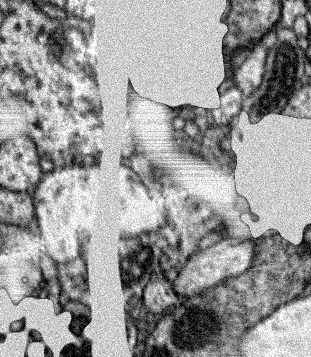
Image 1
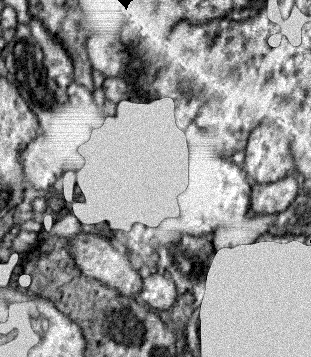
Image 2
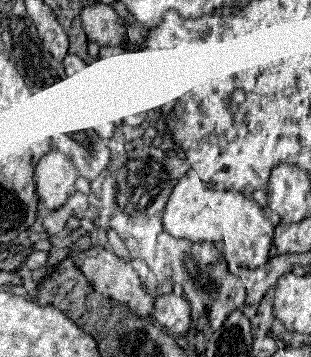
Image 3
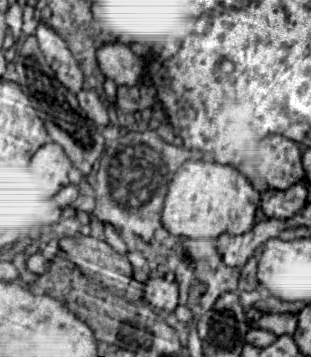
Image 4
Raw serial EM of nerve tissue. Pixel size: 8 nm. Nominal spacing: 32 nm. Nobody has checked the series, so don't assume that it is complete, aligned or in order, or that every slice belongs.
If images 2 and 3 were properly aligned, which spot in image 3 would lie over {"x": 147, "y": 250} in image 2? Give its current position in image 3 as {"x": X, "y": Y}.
{"x": 160, "y": 264}

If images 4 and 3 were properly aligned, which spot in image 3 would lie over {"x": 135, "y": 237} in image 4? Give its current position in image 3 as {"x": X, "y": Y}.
{"x": 139, "y": 244}

